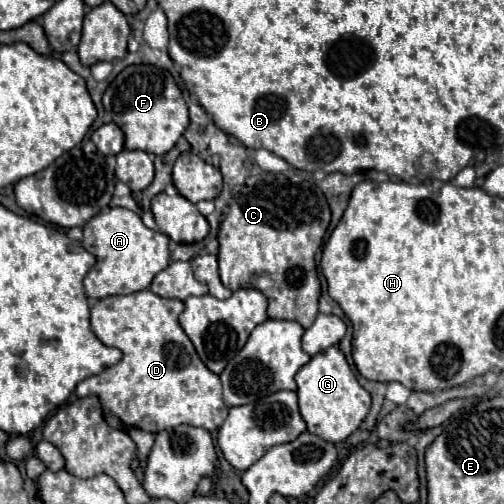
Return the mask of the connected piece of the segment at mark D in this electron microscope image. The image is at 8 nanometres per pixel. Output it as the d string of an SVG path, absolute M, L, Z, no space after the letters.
M141 290L129 296L109 296L99 300L91 308L91 330L105 346L119 348L123 352L123 358L119 364L105 368L101 374L79 382L75 394L79 398L99 396L101 408L107 416L117 416L123 424L153 434L167 428L175 428L179 424L201 426L211 432L221 428L227 416L227 406L221 398L221 380L201 362L193 342L179 326L179 314L183 310L185 306L181 300L165 300L155 296L151 290Z

